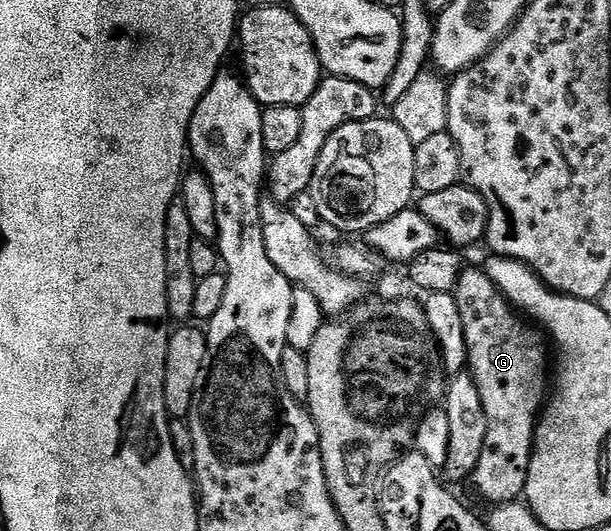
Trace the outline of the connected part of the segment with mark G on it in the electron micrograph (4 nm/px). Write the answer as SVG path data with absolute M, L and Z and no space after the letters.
M464 267L453 295L457 310L461 310L461 326L465 326L467 368L481 394L481 406L485 406L487 419L485 450L481 450L481 462L477 462L473 473L475 488L481 499L488 500L488 505L513 504L527 491L531 447L535 444L535 425L539 423L549 396L549 344L544 333L534 323L524 319L511 301L504 298L501 290L497 290L482 267Z

